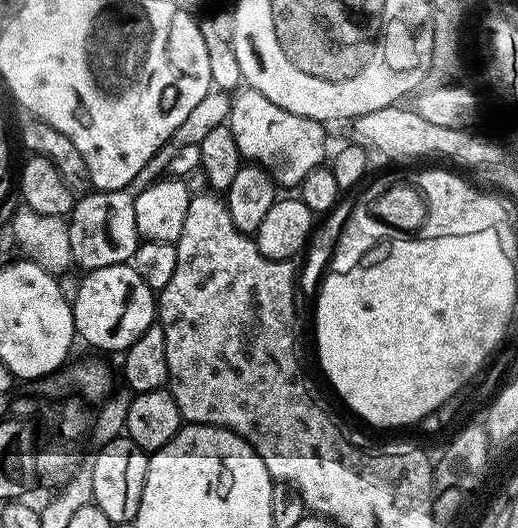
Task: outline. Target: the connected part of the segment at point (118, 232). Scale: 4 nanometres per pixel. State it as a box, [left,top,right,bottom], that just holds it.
[68,89,231,272]

